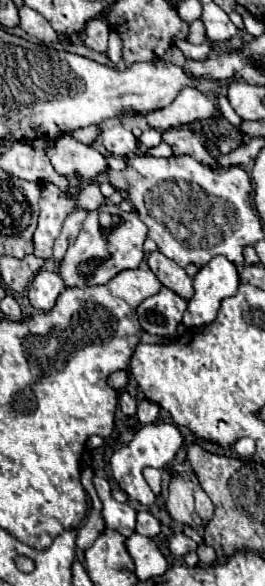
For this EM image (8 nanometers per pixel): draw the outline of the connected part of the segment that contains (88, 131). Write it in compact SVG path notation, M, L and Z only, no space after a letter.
M93 126L93 128L81 128L81 130L77 130L77 132L71 132L71 136L73 138L77 138L79 142L83 142L83 144L91 144L91 140L97 136L97 126Z

